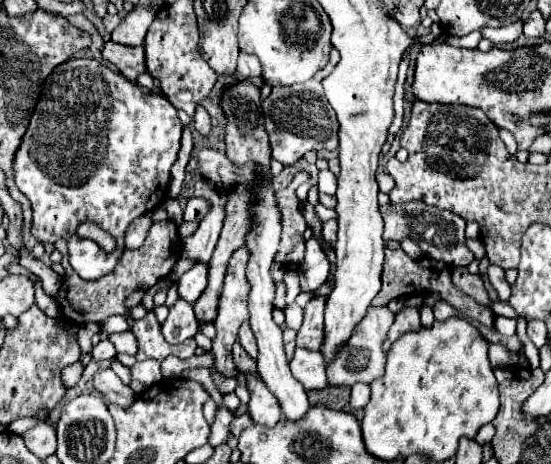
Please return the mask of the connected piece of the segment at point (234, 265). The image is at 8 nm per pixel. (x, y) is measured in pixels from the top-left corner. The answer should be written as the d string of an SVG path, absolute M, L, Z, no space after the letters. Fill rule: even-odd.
M240 246L238 250L234 250L234 254L228 260L228 270L226 270L226 284L224 284L224 292L220 296L220 304L218 304L218 316L214 320L216 326L216 338L212 342L212 352L216 356L216 368L218 372L222 372L224 376L236 376L236 366L232 364L232 344L238 340L238 328L242 326L242 322L248 320L248 294L250 294L250 284L246 280L246 262L250 260L250 252L246 246Z

